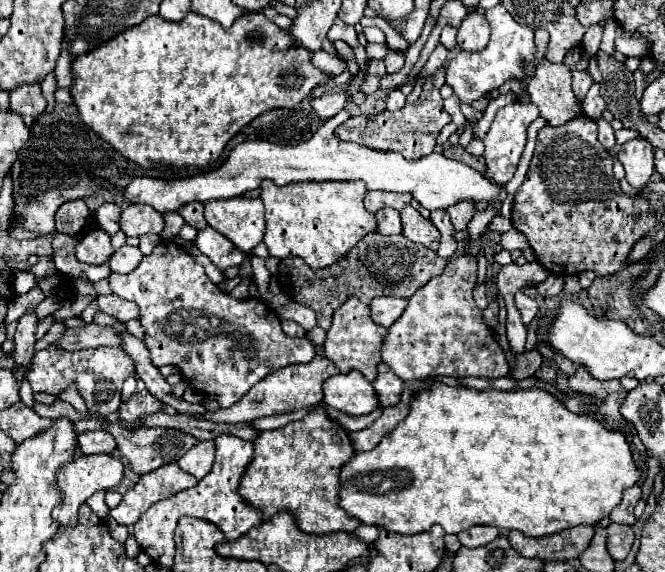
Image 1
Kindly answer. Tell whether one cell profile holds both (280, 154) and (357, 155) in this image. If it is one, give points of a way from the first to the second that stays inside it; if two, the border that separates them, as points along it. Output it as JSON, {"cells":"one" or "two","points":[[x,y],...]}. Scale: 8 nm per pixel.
{"cells":"one","points":[[318,162]]}

